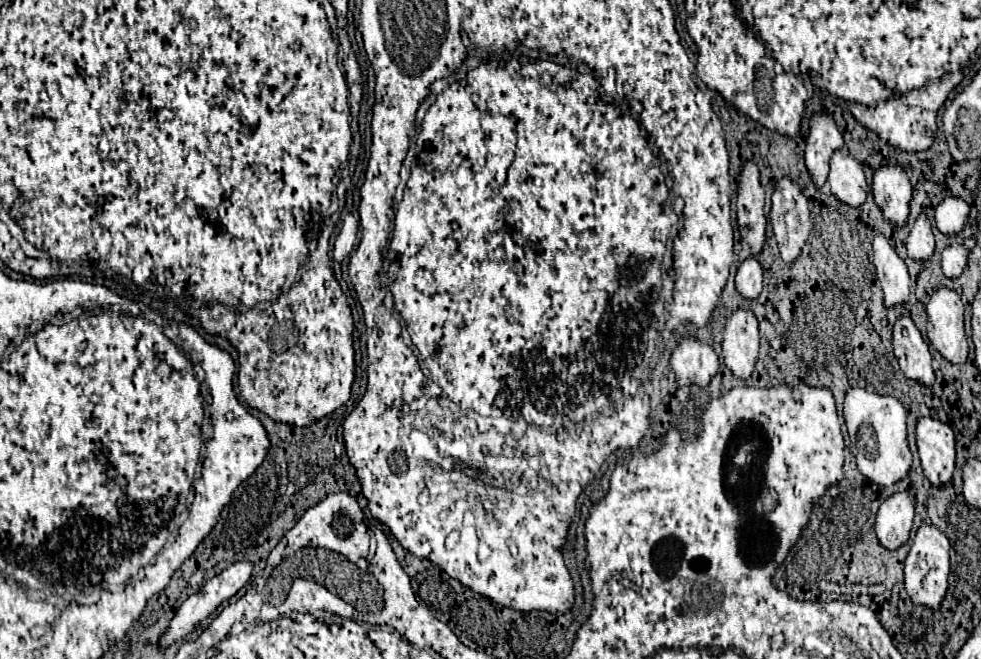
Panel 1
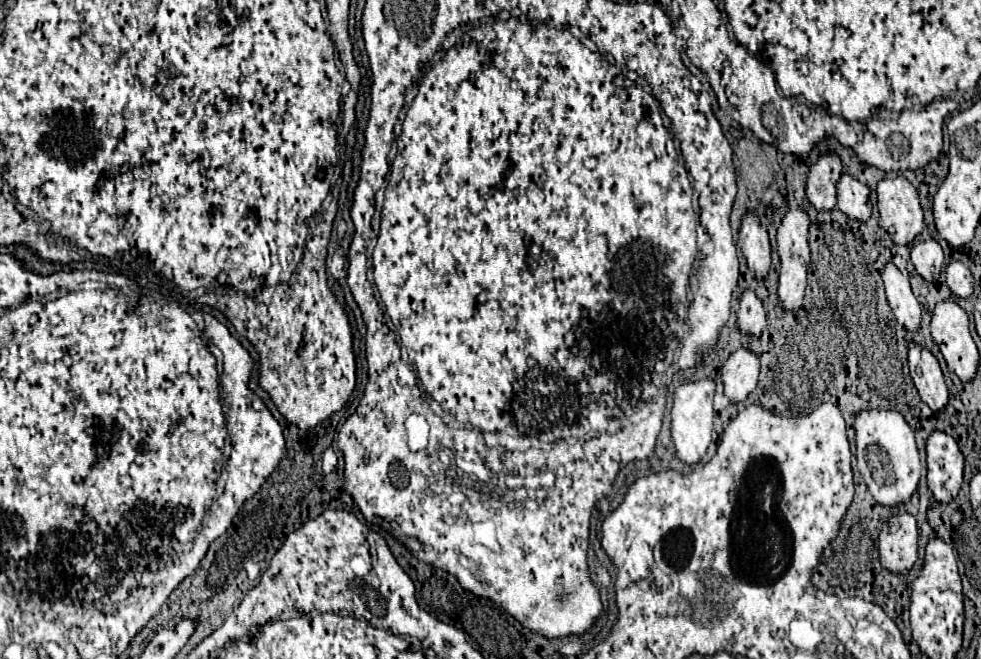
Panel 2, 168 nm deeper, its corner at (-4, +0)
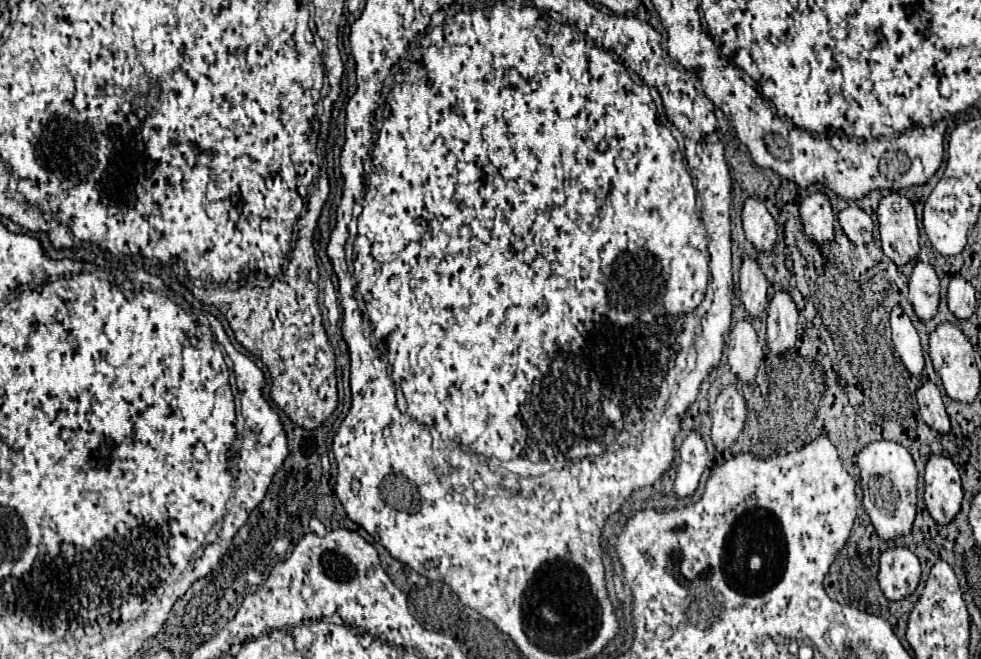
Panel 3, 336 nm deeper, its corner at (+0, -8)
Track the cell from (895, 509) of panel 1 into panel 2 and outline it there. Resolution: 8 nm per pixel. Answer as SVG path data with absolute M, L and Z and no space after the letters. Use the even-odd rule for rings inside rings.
M907 511L895 513L883 523L879 533L879 555L885 569L893 573L905 573L917 561L917 523Z

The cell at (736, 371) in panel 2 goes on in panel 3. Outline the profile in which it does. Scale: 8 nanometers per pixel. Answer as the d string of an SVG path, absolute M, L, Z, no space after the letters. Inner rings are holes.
M735 385L725 387L713 405L713 429L711 441L717 451L729 449L741 435L747 417L743 393Z

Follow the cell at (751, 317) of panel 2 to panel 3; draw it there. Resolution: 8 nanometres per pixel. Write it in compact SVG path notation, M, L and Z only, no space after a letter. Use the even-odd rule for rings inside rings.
M739 321L731 329L727 343L729 367L743 385L753 383L759 363L763 361L763 349L757 341L757 331L749 321Z

